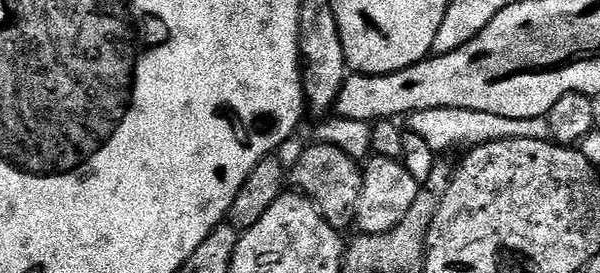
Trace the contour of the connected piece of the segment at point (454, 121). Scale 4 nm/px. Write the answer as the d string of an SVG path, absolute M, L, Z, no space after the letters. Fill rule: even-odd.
M437 108L411 112L408 117L409 131L420 134L436 154L442 154L449 148L462 148L489 144L491 140L545 140L548 136L548 124L543 117L531 120L520 118L500 118L496 114L484 114L480 110L460 110L459 108Z

